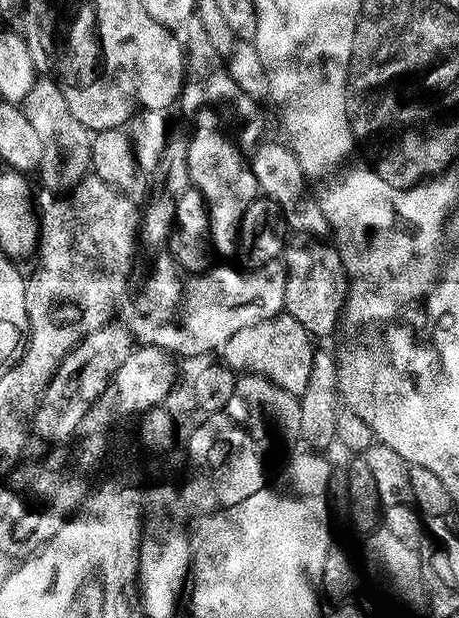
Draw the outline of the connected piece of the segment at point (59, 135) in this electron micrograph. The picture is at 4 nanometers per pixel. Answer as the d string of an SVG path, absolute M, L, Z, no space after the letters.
M50 77L35 78L32 89L20 105L24 117L36 128L40 142L44 144L44 161L40 168L42 183L50 193L65 193L74 188L85 175L91 174L90 158L92 157L91 131L68 109L64 93L60 93L58 84Z

